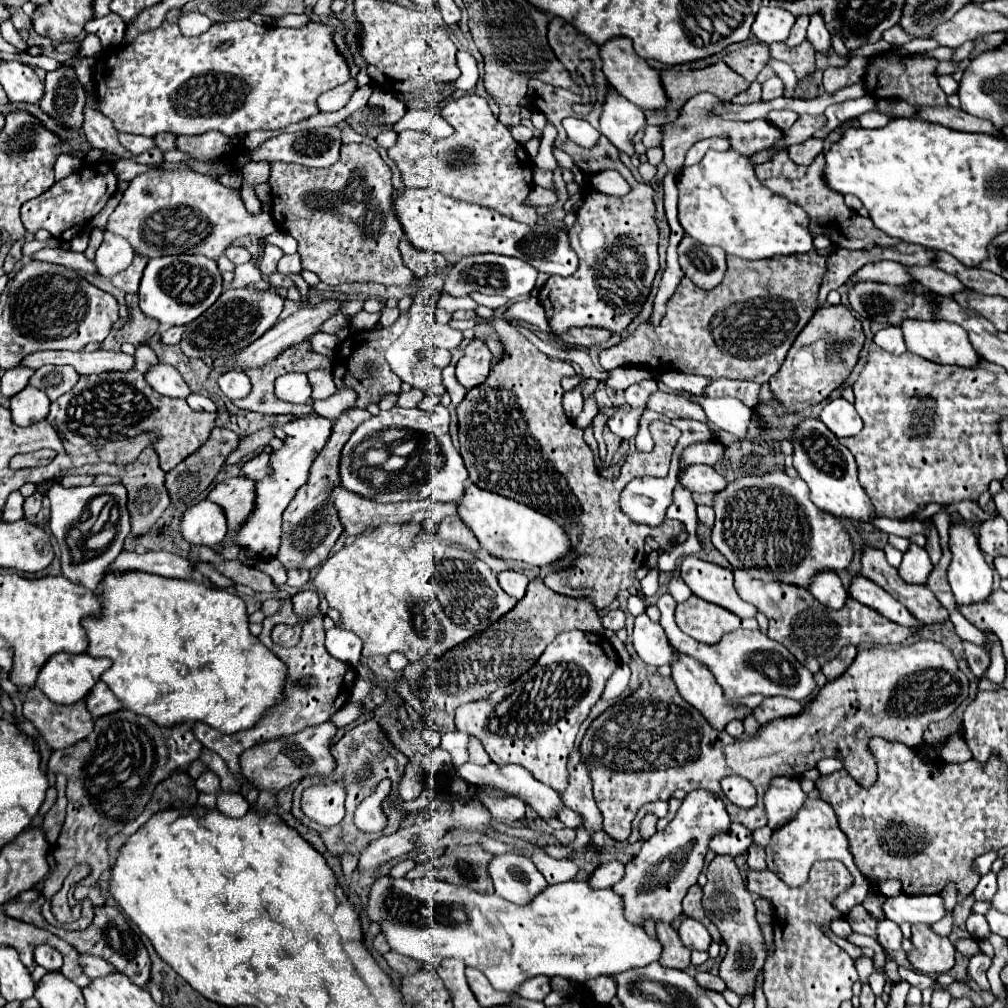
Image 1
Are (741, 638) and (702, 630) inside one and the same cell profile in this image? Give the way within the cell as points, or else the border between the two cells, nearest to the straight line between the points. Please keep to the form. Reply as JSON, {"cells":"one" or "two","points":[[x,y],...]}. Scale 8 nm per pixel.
{"cells":"two","points":[[676,622],[686,635],[708,645],[715,645],[717,642],[720,642],[722,637],[727,636],[728,633],[736,629],[759,629]]}

